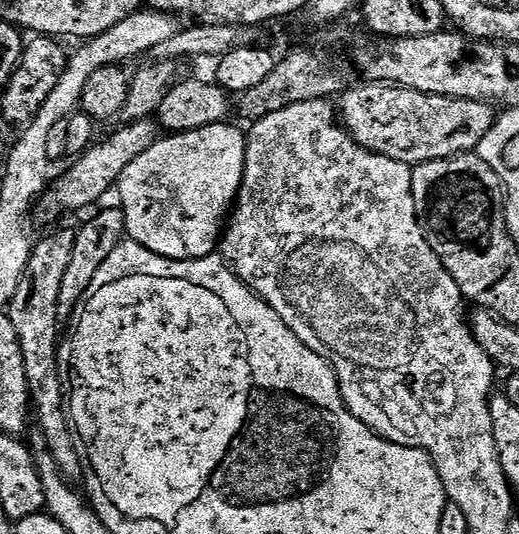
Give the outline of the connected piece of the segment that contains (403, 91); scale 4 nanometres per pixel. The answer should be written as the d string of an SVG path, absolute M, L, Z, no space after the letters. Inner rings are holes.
M367 81L366 86L354 86L341 95L340 121L350 135L374 154L383 154L392 160L400 160L413 168L422 162L444 160L457 154L477 151L480 140L488 136L494 127L496 110L491 103L476 100L460 100L448 96L432 96L412 88L392 86L389 82Z

